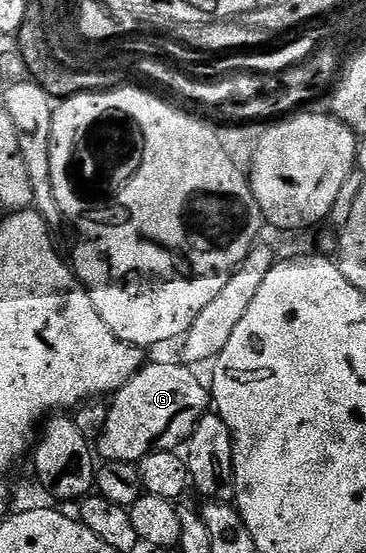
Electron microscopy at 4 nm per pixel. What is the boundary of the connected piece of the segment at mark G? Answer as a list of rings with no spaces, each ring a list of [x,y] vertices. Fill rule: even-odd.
[[[172,361],[145,364],[114,394],[108,405],[105,429],[98,440],[98,453],[104,461],[138,463],[151,453],[179,450],[187,442],[194,427],[209,412],[210,389],[192,374],[195,372],[187,364],[179,364]]]

